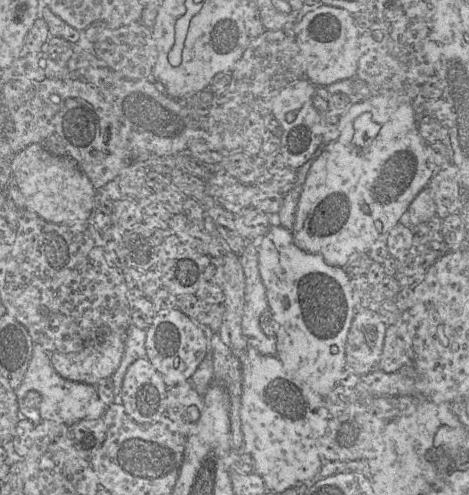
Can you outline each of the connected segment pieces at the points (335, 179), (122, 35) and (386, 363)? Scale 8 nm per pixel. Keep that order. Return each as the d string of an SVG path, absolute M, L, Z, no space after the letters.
M374 93L360 102L352 102L345 113L339 117L338 137L326 145L321 155L313 162L307 174L297 204L292 228L294 243L303 251L321 255L327 263L333 266L345 268L352 259L361 255L368 255L369 250L376 241L386 238L389 231L399 223L401 216L408 210L414 198L420 191L428 187L431 178L437 170L438 168L432 161L432 155L427 147L427 143L418 132L415 109L404 95L400 93Z
M133 22L118 28L105 28L93 43L94 54L105 61L117 74L128 79L152 79L157 60L157 48L152 30L141 23Z
M405 320L387 327L383 351L376 370L392 373L413 362L412 338Z

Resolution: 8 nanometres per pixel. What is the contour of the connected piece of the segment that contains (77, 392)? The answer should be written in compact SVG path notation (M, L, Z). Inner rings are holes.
M34 343L32 358L21 385L16 389L20 414L31 420L35 426L43 420L53 420L73 425L81 420L94 420L104 416L108 405L103 403L98 396L96 386L74 382L60 376L52 366L51 353L41 345ZM30 391L42 394L38 409L25 407L25 397Z

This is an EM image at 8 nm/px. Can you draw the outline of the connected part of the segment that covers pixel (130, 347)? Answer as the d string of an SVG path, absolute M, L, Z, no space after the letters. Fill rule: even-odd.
M130 325L125 335L125 348L119 367L111 376L116 398L120 398L123 376L137 359L146 357L146 330Z

